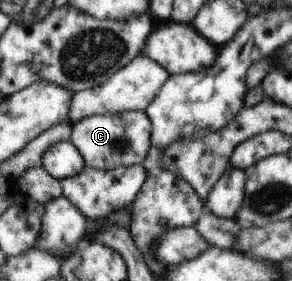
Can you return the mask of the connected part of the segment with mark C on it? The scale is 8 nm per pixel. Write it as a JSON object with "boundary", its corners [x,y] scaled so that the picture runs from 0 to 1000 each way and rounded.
{"boundary":[[[493,395],[291,413],[240,438],[236,495],[288,562],[288,587],[336,605],[486,584],[517,527],[517,427]]]}

